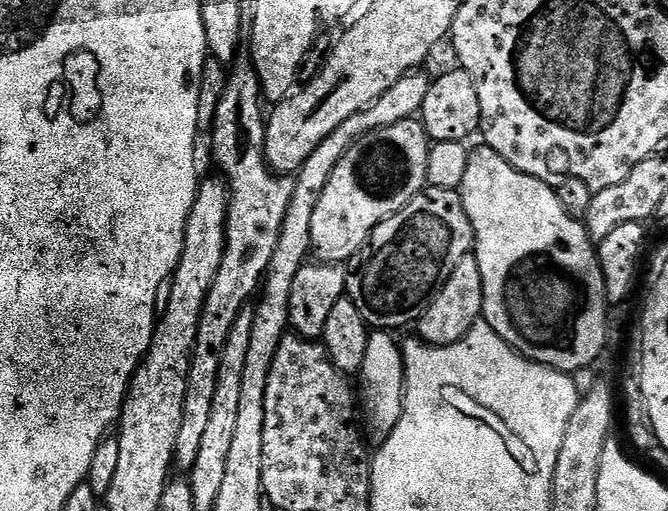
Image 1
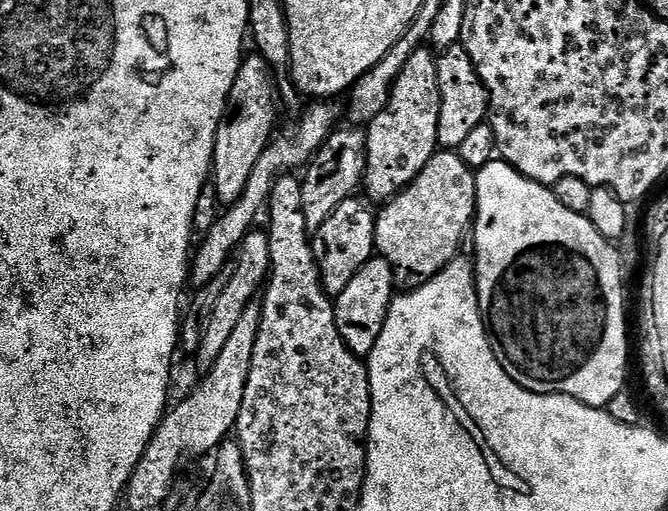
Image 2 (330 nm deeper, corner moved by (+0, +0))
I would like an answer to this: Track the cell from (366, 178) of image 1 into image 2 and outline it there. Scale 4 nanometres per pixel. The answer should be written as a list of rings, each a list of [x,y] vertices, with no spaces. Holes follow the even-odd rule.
[[[421,46],[414,50],[394,82],[388,105],[367,125],[368,142],[362,192],[365,192],[363,195],[369,201],[393,200],[401,190],[411,184],[412,179],[438,151],[436,139],[442,98],[438,90],[437,59],[437,53],[431,47]]]

